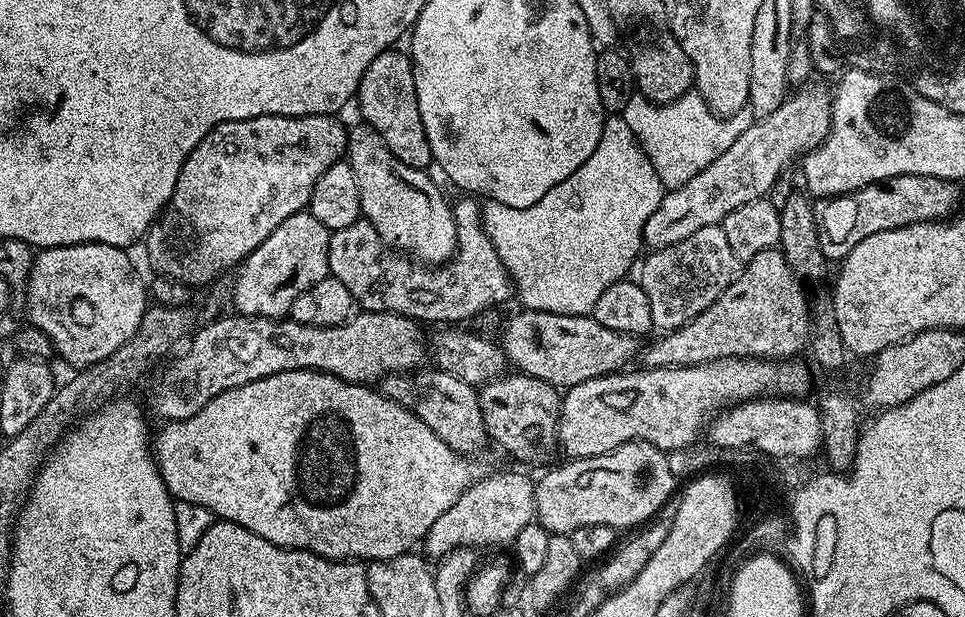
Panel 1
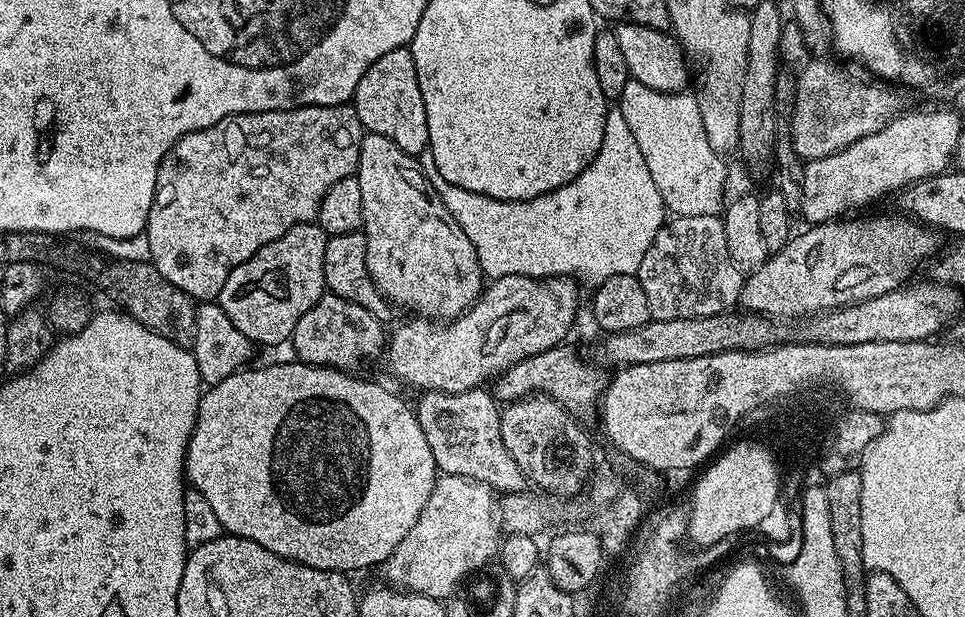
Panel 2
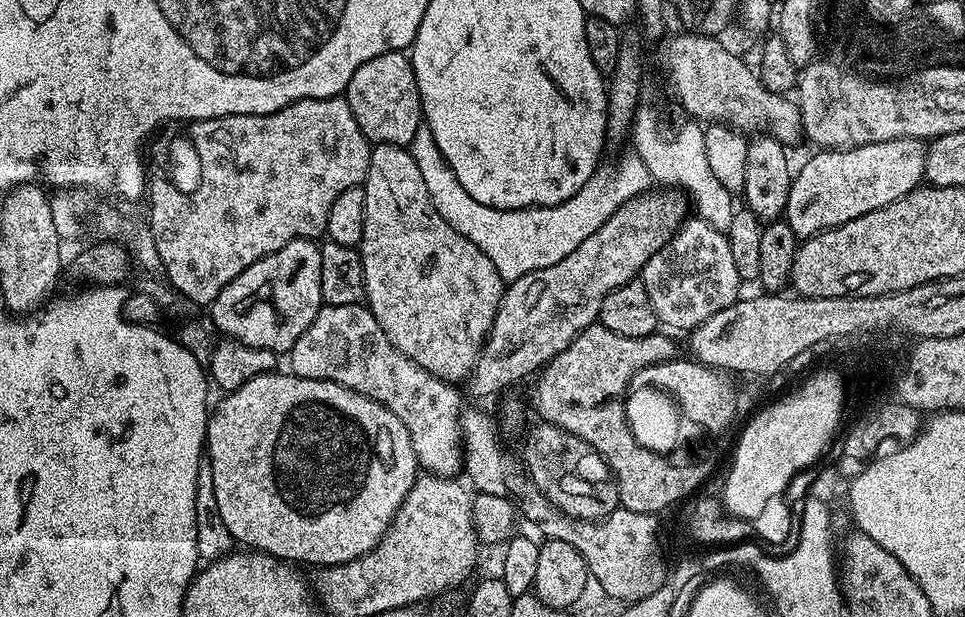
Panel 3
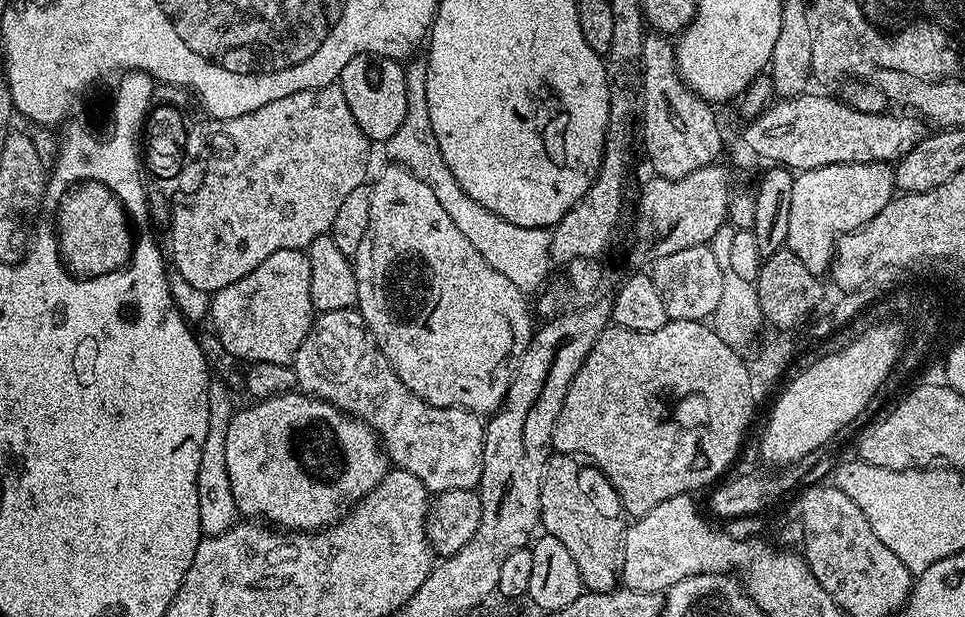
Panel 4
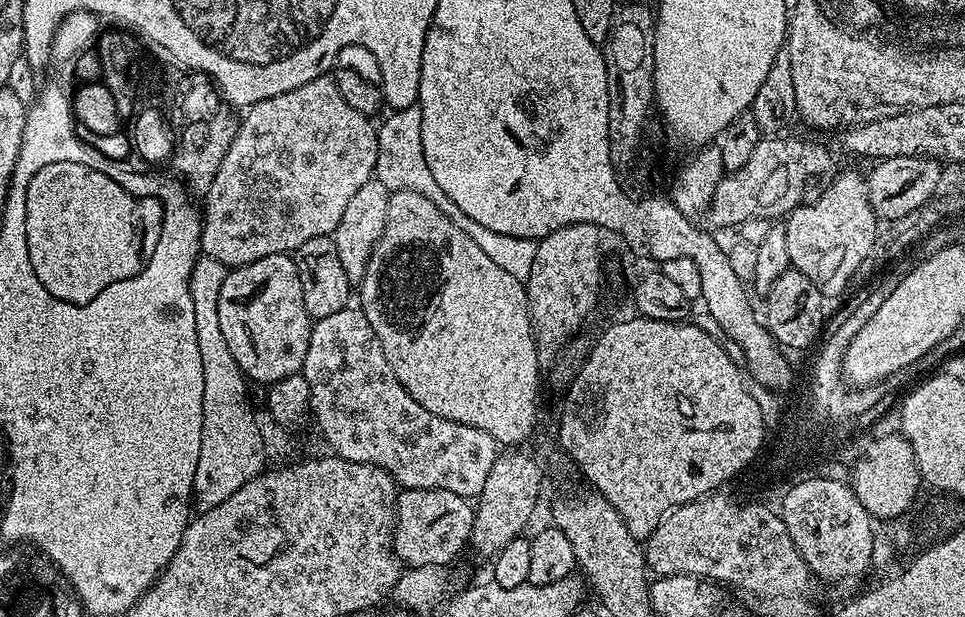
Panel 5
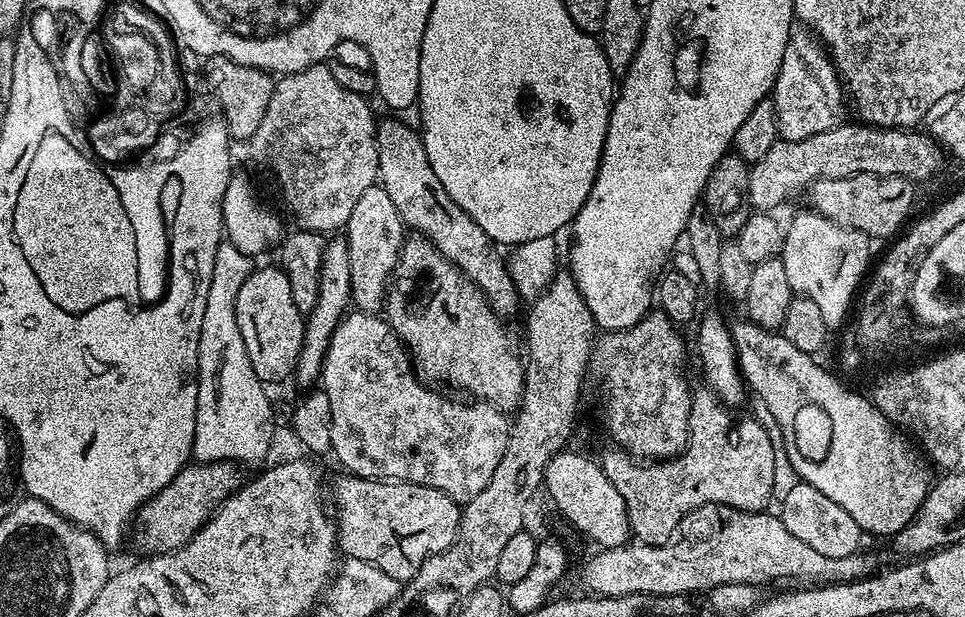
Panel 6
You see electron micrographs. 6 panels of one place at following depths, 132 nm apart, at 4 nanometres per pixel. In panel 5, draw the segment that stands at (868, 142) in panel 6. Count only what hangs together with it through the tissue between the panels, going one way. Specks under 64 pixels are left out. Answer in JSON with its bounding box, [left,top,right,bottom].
[706,136,836,230]

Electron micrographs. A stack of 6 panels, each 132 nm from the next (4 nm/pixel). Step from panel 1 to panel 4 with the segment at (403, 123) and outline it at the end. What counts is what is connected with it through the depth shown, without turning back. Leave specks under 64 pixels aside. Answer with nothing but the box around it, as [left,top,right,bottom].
[338,56,406,142]

